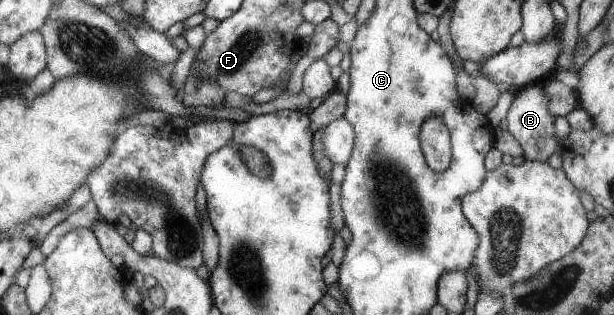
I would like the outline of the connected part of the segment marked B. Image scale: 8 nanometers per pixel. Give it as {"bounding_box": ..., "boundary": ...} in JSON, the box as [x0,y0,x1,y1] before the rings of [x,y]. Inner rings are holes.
{"bounding_box":[507,84,558,162],"boundary":[[[533,84],[516,90],[515,99],[507,112],[507,129],[515,141],[523,149],[525,160],[532,162],[547,162],[547,159],[558,150],[558,139],[555,129],[555,116],[548,106],[548,95],[542,84]]]}

